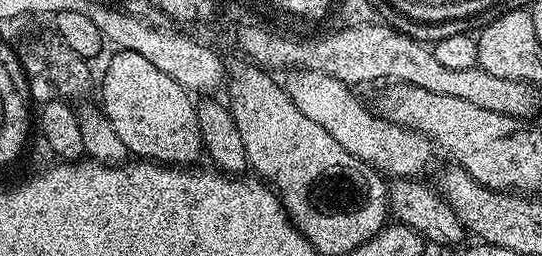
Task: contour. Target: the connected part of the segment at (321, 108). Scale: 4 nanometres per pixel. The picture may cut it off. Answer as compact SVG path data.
M304 70L299 78L289 85L288 93L291 102L303 115L308 116L313 123L320 124L325 131L329 131L329 135L332 135L349 154L380 172L394 178L413 179L420 176L419 173L428 167L435 151L430 138L415 130L395 125L381 115L373 115L352 94L354 92L350 86L333 79L332 76L323 72Z

